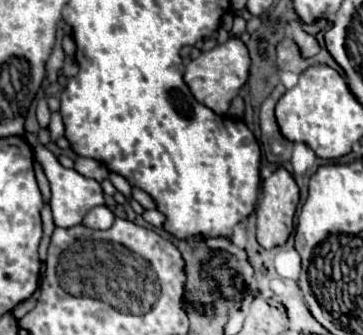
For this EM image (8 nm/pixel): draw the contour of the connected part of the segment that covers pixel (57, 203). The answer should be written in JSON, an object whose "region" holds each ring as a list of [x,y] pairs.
{"region":[[[43,145],[35,147],[35,157],[43,163],[45,175],[47,175],[49,185],[51,185],[51,209],[53,209],[53,223],[55,223],[55,227],[75,227],[75,225],[81,225],[89,209],[105,203],[103,189],[101,189],[101,185],[97,181],[79,175],[75,169],[65,169],[55,159],[55,155],[51,151],[47,151]]]}

